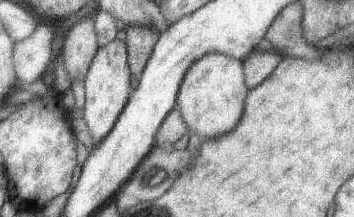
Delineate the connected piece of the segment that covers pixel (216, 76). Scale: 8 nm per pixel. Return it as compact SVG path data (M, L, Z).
M208 53L186 71L176 106L189 133L195 133L202 141L214 139L234 131L234 127L242 119L248 90L242 60L221 53Z

